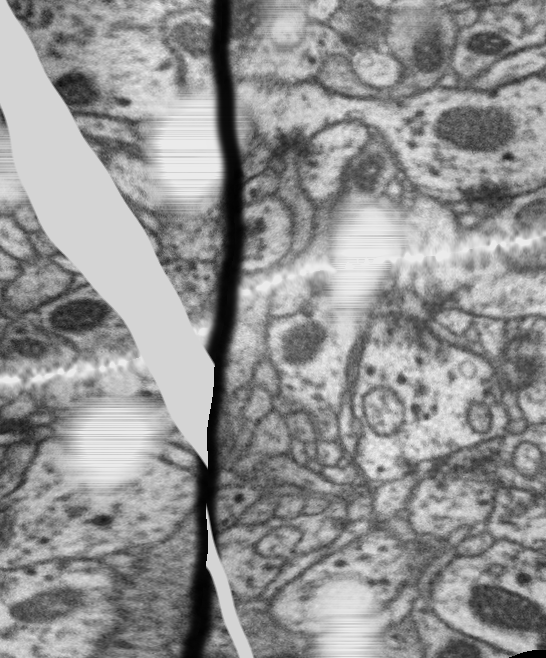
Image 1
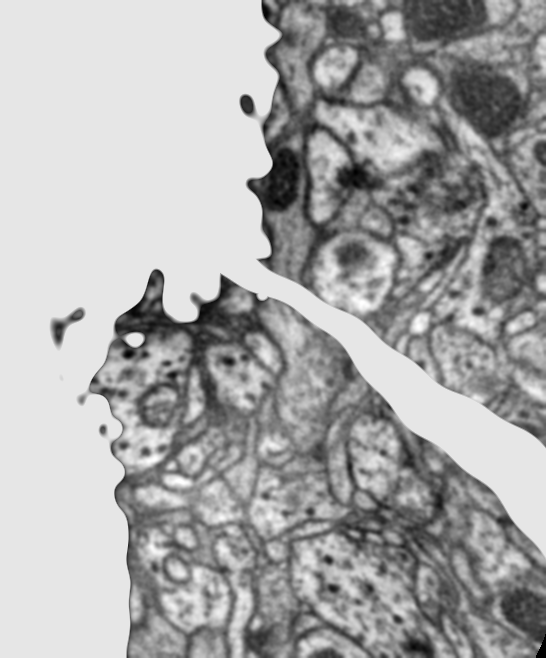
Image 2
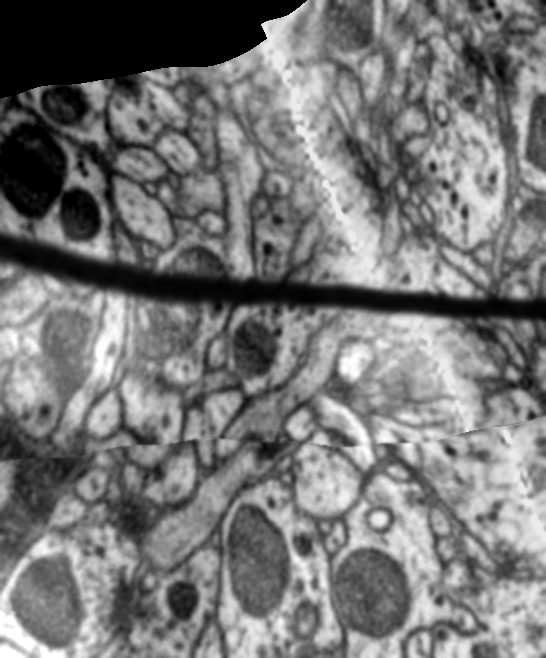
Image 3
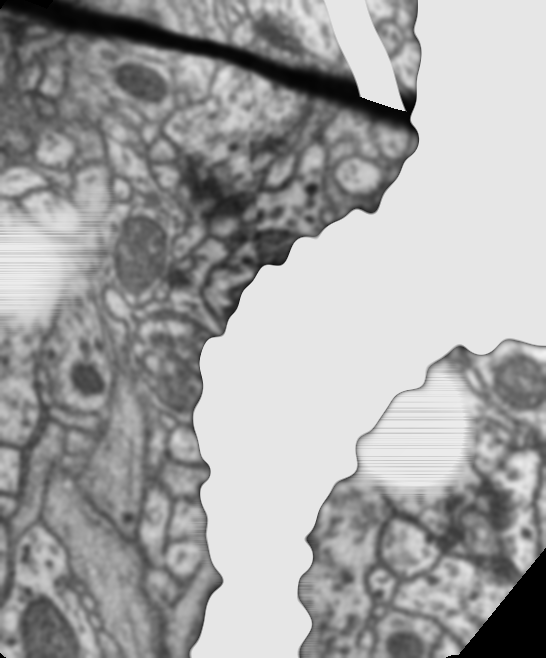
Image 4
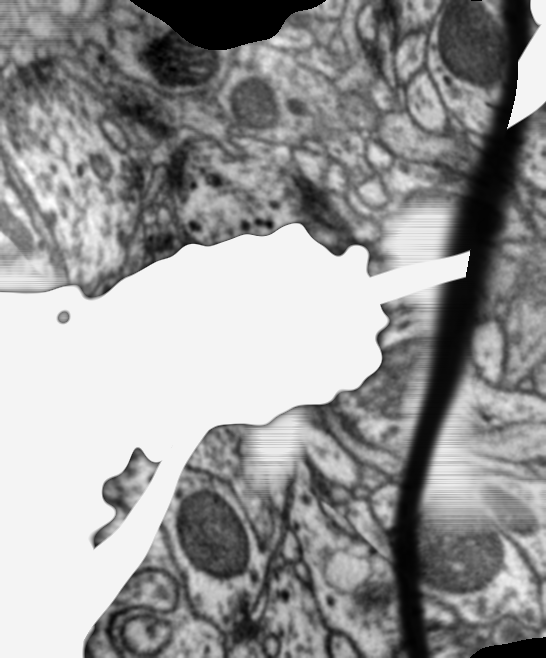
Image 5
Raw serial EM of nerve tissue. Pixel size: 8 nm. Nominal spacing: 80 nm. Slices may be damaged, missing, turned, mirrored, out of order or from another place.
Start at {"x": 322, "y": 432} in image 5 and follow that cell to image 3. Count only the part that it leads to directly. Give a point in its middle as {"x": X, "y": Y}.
{"x": 300, "y": 423}

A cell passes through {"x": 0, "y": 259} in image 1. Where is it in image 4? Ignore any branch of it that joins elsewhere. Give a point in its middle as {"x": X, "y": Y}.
{"x": 55, "y": 150}

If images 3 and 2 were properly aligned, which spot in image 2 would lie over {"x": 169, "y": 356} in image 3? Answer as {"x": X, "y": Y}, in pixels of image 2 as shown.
{"x": 410, "y": 171}

